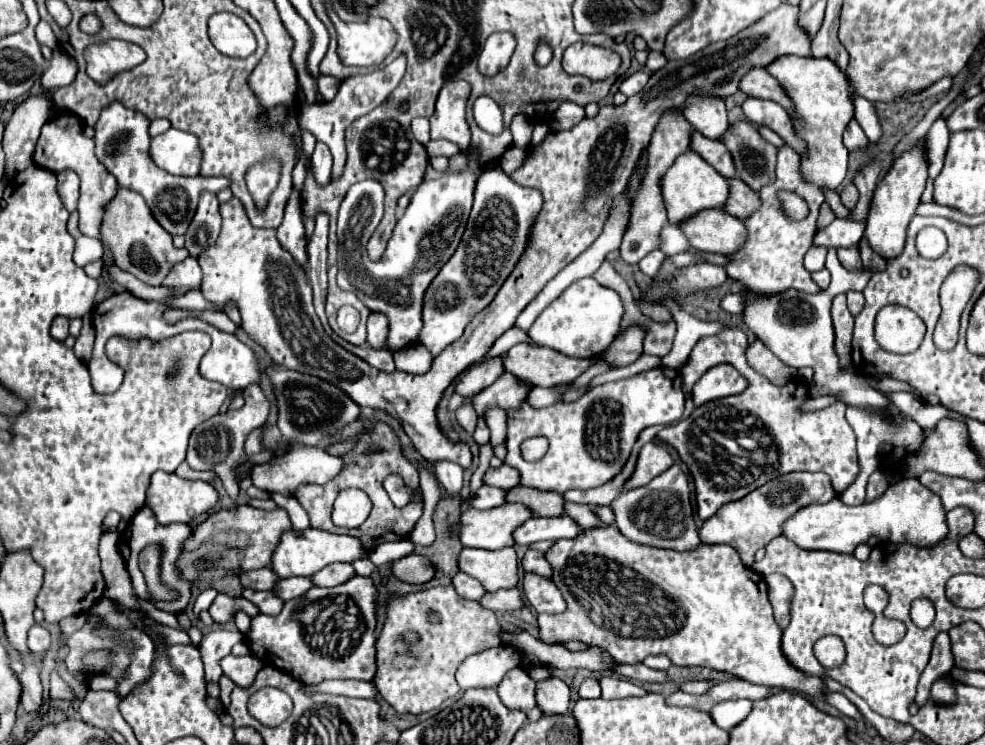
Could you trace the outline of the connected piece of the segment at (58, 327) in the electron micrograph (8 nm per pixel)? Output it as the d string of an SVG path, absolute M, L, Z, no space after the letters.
M65 316L55 318L55 322L51 324L51 336L63 342L67 338L67 334L69 334L69 320Z

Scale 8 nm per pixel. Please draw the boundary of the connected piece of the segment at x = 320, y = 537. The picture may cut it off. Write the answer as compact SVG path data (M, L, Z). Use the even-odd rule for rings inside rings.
M307 528L307 530L285 530L283 538L279 540L279 546L273 550L271 570L279 578L291 578L291 576L313 576L321 568L333 562L353 562L357 558L365 558L365 550L361 548L361 542L351 536L339 536L333 532L325 532L319 528Z

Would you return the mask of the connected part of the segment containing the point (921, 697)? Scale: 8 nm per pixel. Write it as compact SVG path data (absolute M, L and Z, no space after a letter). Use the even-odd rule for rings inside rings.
M941 632L934 640L930 660L917 685L915 702L922 707L929 699L930 689L935 679L947 674L954 667L950 638L947 632Z

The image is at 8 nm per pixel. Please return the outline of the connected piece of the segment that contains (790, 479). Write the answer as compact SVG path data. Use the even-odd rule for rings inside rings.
M791 472L785 476L779 476L775 480L769 480L765 486L753 490L741 500L735 500L727 506L721 506L715 516L703 522L699 528L701 542L725 542L733 546L743 564L751 566L755 562L755 552L763 546L767 546L769 538L775 538L781 534L781 524L791 518L799 508L809 504L826 503L835 498L836 492L831 488L831 482L827 480L827 474L811 474L811 472ZM811 486L815 486L815 494L811 494Z

